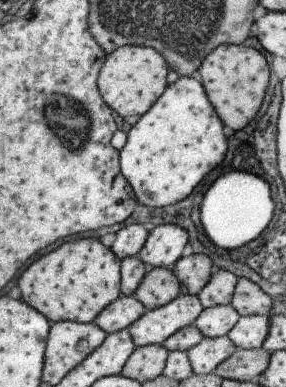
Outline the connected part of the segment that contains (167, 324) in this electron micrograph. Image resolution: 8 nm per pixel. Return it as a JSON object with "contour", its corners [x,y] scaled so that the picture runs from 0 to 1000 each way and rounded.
{"contour":[[[622,760],[566,793],[510,801],[444,853],[472,897],[563,891],[612,855],[675,835],[703,806],[689,765]]]}

